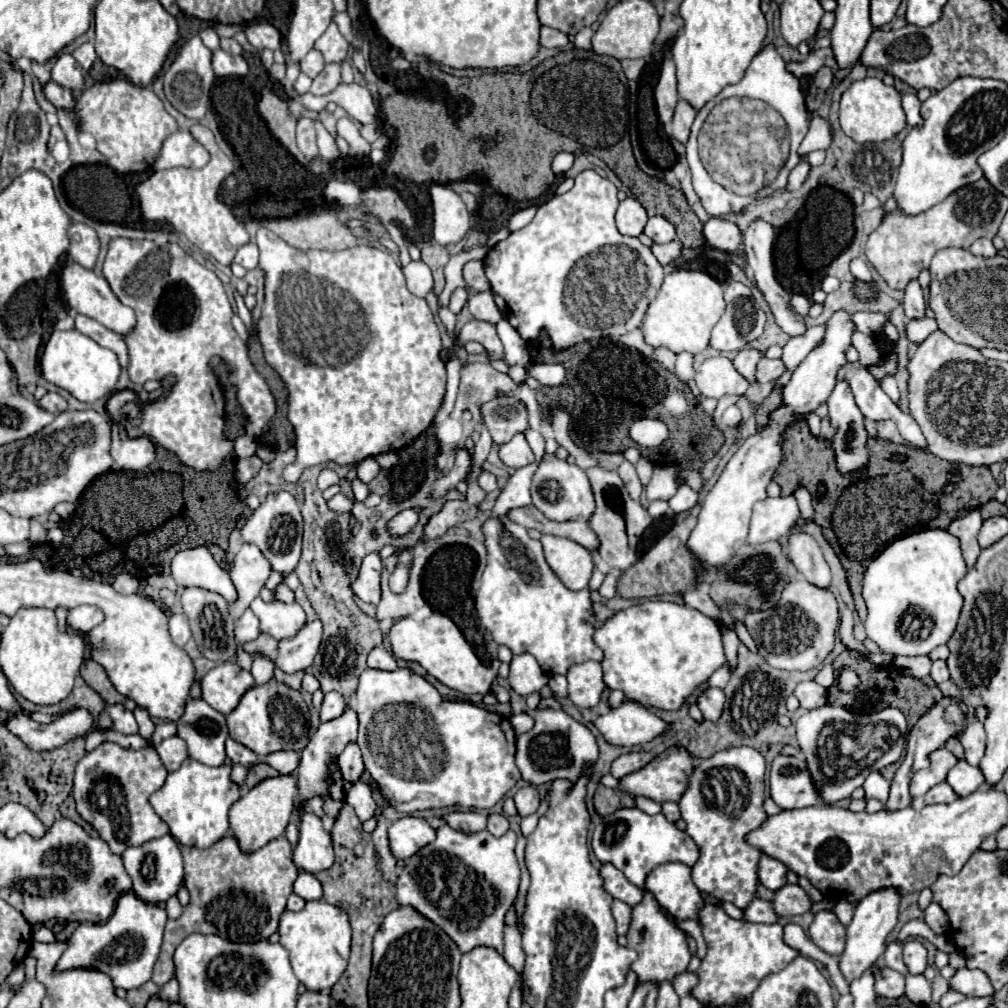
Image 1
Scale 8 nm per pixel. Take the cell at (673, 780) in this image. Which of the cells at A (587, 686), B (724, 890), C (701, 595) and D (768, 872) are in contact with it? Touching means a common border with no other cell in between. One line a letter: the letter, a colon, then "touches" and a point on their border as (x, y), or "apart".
A: apart
B: touches (688, 781)
C: apart
D: apart

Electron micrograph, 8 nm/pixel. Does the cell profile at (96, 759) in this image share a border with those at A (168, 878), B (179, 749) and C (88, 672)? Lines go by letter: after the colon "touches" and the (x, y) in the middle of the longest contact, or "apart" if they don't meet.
A: touches (143, 842)
B: touches (160, 760)
C: apart

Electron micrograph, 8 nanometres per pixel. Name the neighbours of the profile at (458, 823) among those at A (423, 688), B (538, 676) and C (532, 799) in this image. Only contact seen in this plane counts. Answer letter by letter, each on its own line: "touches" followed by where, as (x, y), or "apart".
A: touches (468, 810)
B: apart
C: apart

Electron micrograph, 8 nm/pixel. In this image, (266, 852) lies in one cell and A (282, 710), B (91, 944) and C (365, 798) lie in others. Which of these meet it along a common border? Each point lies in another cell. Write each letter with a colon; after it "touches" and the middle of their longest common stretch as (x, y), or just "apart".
A: apart
B: touches (160, 949)
C: apart

